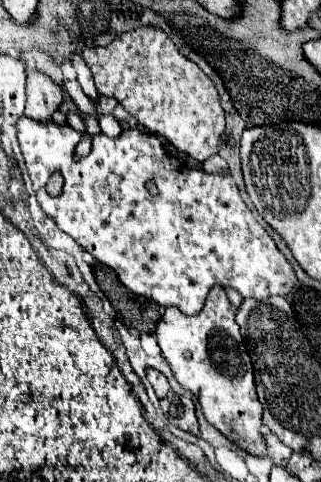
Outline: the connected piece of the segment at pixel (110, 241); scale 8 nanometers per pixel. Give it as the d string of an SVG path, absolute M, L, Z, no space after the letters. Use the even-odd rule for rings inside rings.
M23 117L23 119L17 123L17 127L19 127L21 151L23 151L23 155L25 155L25 165L27 165L27 169L29 169L29 177L31 177L31 181L33 181L33 191L35 191L37 201L41 203L43 211L45 211L49 217L53 217L53 219L57 221L57 225L59 225L65 233L69 233L83 249L87 249L99 263L109 265L109 267L117 273L119 281L121 281L129 291L133 291L135 295L147 297L147 299L155 301L159 307L177 307L181 313L193 315L193 313L199 313L199 311L201 311L201 305L205 303L205 297L207 297L207 293L209 293L209 289L211 289L213 285L237 289L243 297L271 297L271 295L283 295L283 297L287 297L287 295L291 293L297 277L295 277L289 261L279 253L279 249L277 249L275 241L271 239L271 235L269 235L269 233L255 221L255 217L251 215L249 207L245 205L245 201L243 201L241 195L239 195L239 189L237 189L231 173L229 173L229 175L211 175L211 173L205 173L205 171L189 169L189 167L185 167L181 161L177 161L175 157L167 155L167 151L163 149L161 141L159 141L159 137L155 137L155 133L149 133L149 131L143 131L143 129L123 131L121 137L117 137L117 139L109 139L107 135L101 133L101 135L93 137L91 153L89 153L87 157L77 157L77 159L75 159L73 153L75 153L77 143L81 141L81 135L79 135L75 129L71 129L69 125L57 125L57 123L53 123L53 121L49 121L49 125L41 125L39 121L29 121L29 117ZM53 171L61 171L61 173L63 173L63 179L65 179L63 193L61 193L59 197L51 197L51 195L45 191L45 185L47 185L49 175L51 175ZM149 181L155 181L155 183L157 183L157 189L159 189L159 195L157 195L157 197L151 197L151 195L149 195L149 191L147 191L147 187L145 187Z

